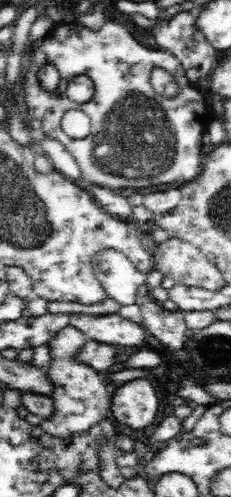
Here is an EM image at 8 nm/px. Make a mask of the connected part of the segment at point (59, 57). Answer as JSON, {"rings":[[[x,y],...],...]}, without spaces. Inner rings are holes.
{"rings":[[[108,20],[96,32],[78,24],[54,26],[54,30],[36,46],[36,56],[32,58],[32,64],[26,68],[24,78],[22,78],[22,94],[24,94],[24,106],[26,106],[26,122],[30,122],[32,118],[40,118],[48,140],[58,140],[64,144],[64,148],[74,156],[76,164],[82,170],[80,184],[92,182],[92,184],[106,186],[112,190],[146,188],[146,186],[170,184],[170,182],[188,184],[188,182],[194,182],[204,170],[200,140],[208,132],[208,124],[214,120],[214,110],[208,104],[208,98],[196,86],[190,86],[186,82],[186,70],[182,68],[176,56],[170,56],[170,52],[158,52],[158,50],[140,46],[132,38],[132,34],[128,34],[128,30],[116,22]],[[44,66],[54,66],[58,70],[60,86],[56,90],[44,90],[40,86],[38,72]],[[156,74],[174,78],[180,88],[178,96],[174,98],[158,96],[152,86],[152,78]],[[76,76],[88,76],[90,80],[94,80],[94,96],[90,98],[90,102],[78,104],[66,96],[66,82],[70,82]],[[66,110],[86,112],[92,122],[92,134],[86,138],[70,138],[68,134],[64,134],[60,124]]]}

